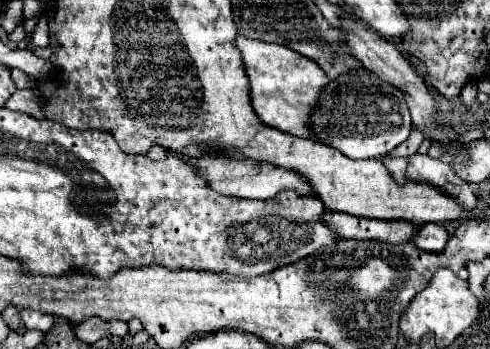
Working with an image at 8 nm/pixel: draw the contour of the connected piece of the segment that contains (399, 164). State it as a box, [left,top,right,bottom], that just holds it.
[384,158,406,182]

